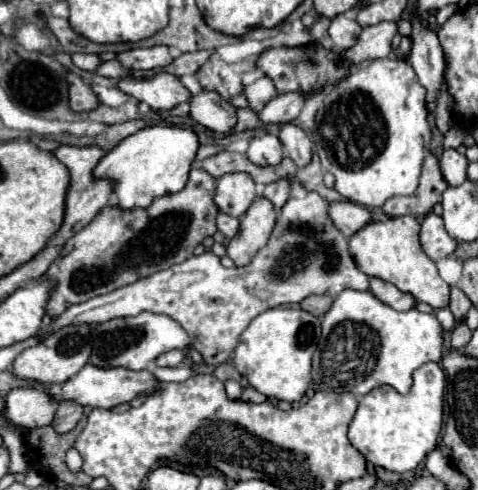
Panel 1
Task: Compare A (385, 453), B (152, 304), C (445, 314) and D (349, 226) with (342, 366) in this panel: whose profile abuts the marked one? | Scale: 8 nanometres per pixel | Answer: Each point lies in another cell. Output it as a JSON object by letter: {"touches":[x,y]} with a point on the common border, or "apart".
{"A":{"touches":[394,387]},"B":{"touches":[351,288]},"C":{"touches":[438,322]},"D":"apart"}

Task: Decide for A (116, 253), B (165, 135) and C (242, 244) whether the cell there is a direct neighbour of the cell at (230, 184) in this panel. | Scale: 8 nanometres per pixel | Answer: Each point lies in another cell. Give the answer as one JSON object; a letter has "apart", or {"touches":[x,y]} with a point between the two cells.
{"A":{"touches":[214,196]},"B":"apart","C":{"touches":[250,205]}}

